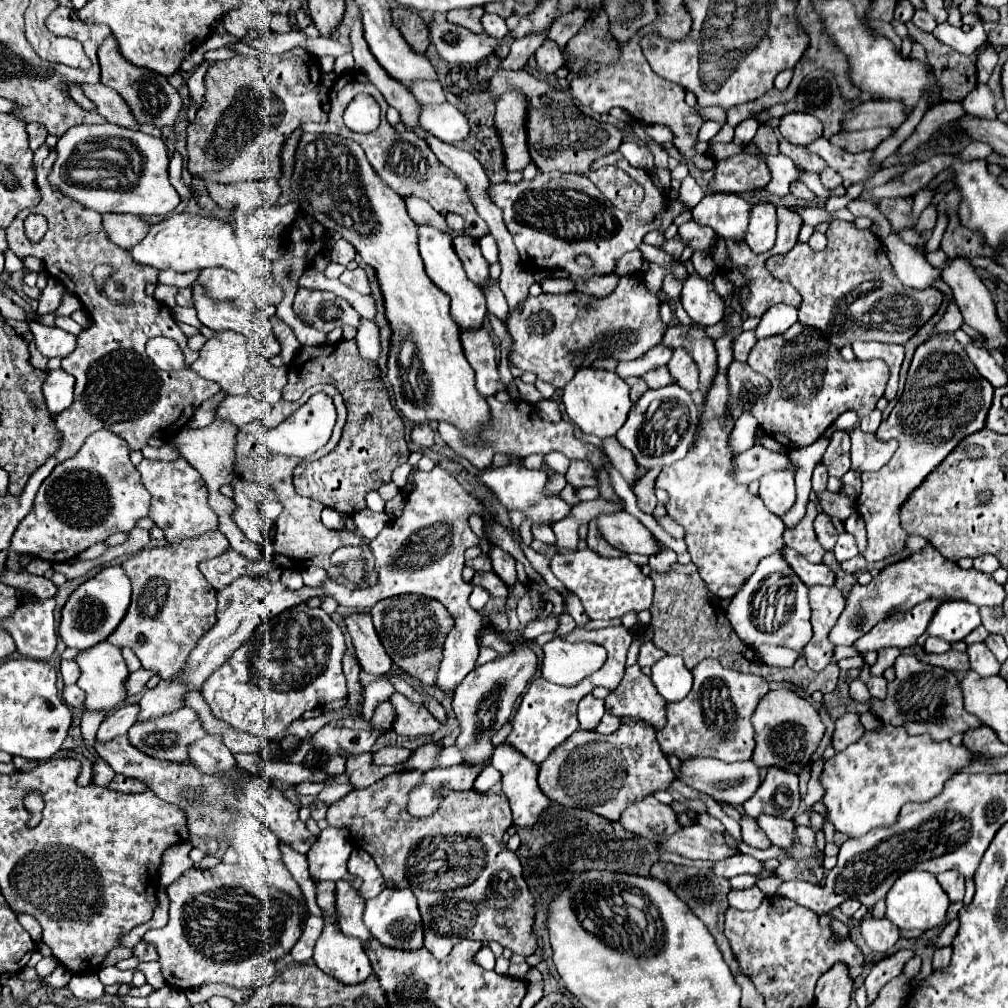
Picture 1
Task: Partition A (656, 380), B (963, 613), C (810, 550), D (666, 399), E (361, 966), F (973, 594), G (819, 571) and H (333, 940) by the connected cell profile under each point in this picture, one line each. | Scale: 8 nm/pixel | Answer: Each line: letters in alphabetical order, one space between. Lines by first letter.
A
B
C
D
E H
F
G

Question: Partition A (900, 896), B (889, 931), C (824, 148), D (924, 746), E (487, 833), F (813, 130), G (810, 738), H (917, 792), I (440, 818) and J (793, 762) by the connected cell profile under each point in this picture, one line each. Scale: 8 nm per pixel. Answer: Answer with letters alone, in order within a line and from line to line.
A
B
C
D H
E I
F
G J

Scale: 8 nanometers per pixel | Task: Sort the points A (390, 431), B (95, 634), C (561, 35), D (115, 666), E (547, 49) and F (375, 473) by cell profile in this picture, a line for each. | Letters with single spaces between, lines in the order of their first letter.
A F
B
C
D
E

